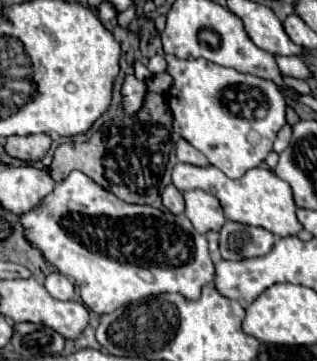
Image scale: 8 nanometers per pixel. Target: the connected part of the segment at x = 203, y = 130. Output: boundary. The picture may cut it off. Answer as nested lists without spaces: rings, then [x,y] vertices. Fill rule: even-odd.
[[[166,54],[168,74],[172,76],[172,86],[166,92],[168,106],[174,116],[174,132],[188,140],[196,150],[200,150],[212,166],[220,168],[228,178],[242,178],[246,170],[256,168],[264,162],[266,154],[272,150],[276,132],[286,124],[286,102],[278,86],[266,78],[252,74],[242,74],[234,68],[224,68],[204,58],[180,60],[172,54]],[[228,84],[252,84],[260,88],[266,100],[266,114],[262,118],[242,118],[234,116],[220,104],[222,92]]]

